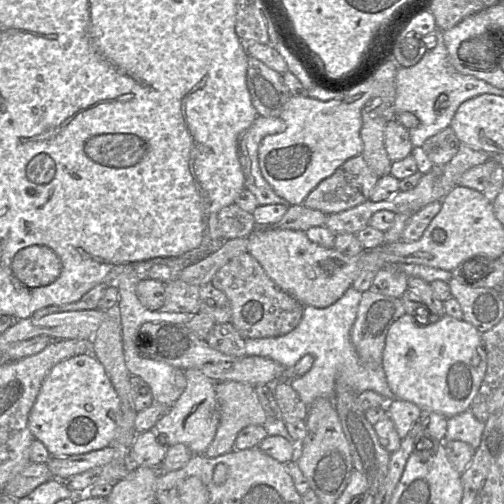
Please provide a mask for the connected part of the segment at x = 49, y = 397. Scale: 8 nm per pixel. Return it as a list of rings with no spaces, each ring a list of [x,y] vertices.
[[[92,353],[57,363],[42,381],[28,416],[28,427],[51,456],[83,454],[112,443],[119,424],[120,399],[103,365]]]

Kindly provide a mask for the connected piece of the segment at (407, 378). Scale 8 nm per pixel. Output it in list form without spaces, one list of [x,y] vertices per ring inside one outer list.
[[[406,313],[389,328],[382,366],[395,398],[412,402],[422,410],[431,410],[449,418],[470,410],[486,373],[487,358],[481,333],[471,323],[444,315],[427,325],[419,325],[413,315]]]

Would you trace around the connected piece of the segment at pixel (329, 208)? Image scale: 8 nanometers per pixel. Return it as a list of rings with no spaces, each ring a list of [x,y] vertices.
[[[362,155],[352,157],[345,161],[328,178],[322,180],[305,198],[302,203],[305,207],[319,210],[325,214],[339,213],[351,209],[365,201],[370,200],[370,195],[379,180]]]

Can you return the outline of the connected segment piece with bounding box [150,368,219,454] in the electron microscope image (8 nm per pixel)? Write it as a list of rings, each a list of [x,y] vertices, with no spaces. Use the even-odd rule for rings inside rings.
[[[183,370],[186,387],[170,410],[158,420],[150,430],[166,436],[166,445],[186,445],[193,454],[204,454],[213,441],[219,425],[219,404],[216,397],[216,382],[205,376],[200,370]]]

